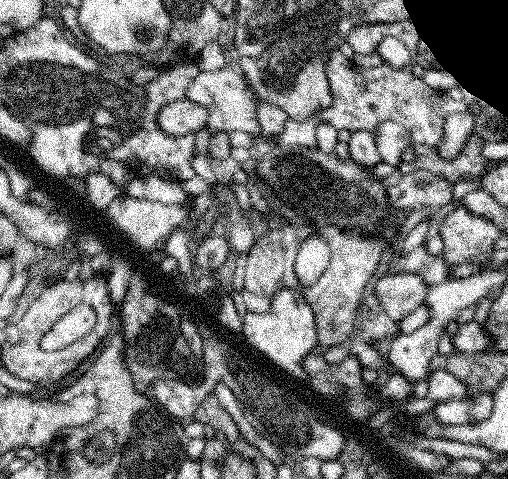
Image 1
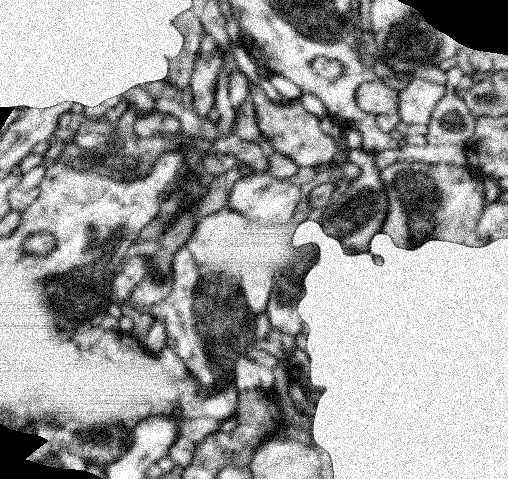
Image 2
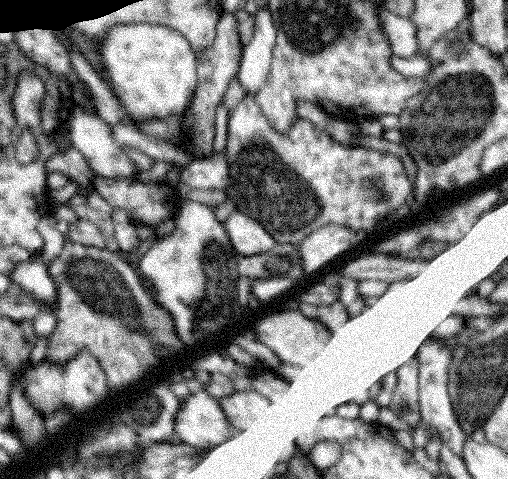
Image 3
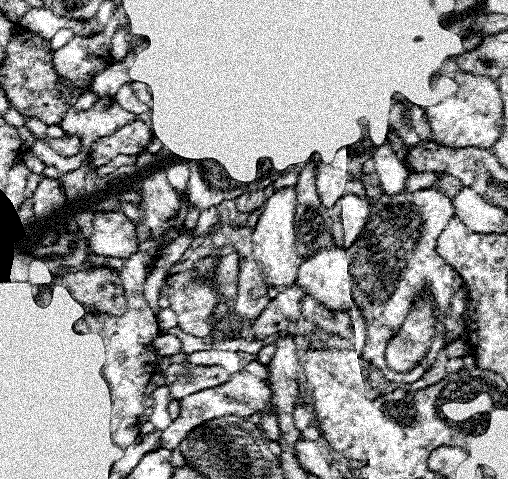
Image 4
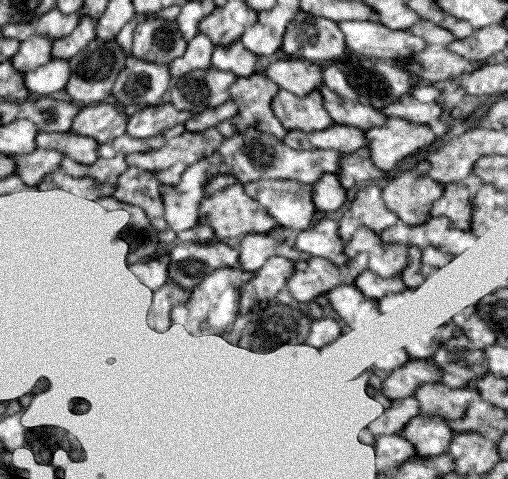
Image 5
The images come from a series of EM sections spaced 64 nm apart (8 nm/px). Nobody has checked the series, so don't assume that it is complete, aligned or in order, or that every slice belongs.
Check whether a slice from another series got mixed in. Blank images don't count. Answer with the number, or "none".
5

